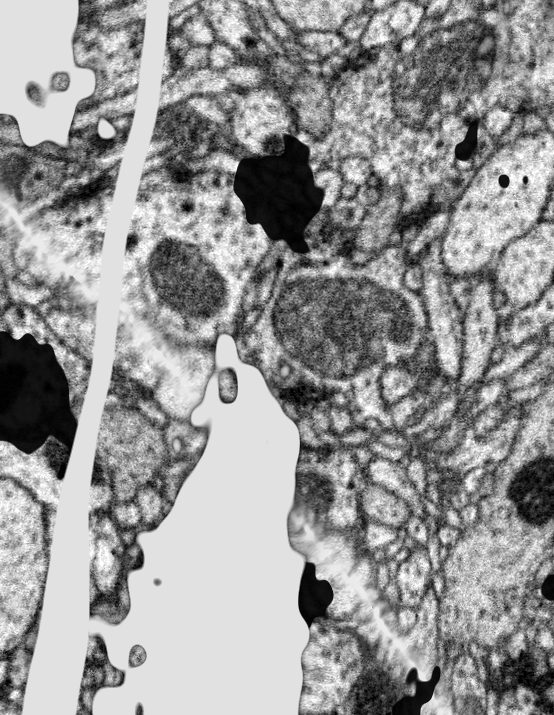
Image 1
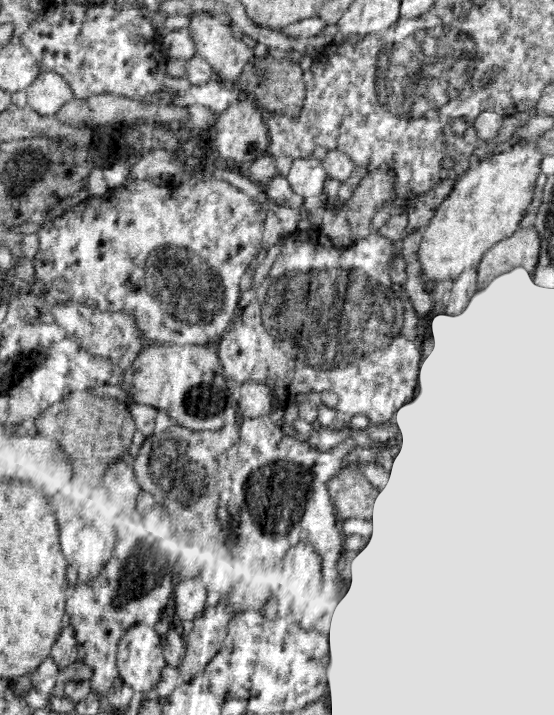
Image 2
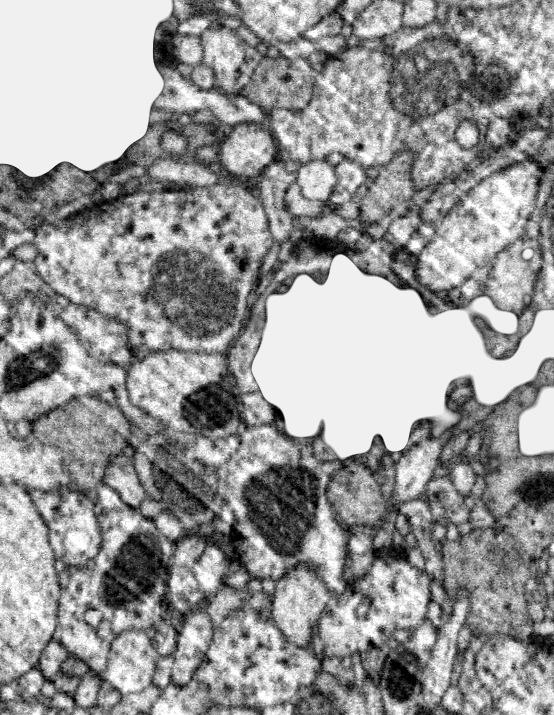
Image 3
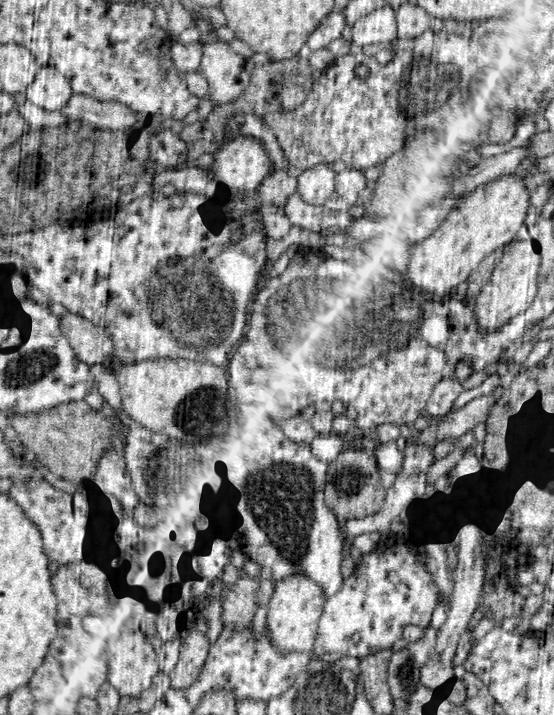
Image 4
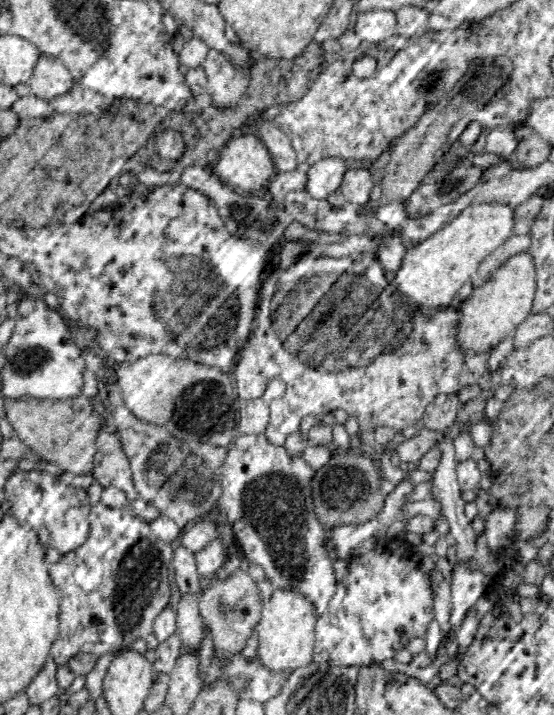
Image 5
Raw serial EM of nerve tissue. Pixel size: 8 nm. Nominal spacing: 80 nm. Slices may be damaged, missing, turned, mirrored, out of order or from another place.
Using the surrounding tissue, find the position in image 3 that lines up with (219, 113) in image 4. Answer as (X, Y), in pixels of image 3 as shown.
(222, 108)

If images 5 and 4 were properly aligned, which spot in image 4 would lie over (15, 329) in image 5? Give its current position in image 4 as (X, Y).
(12, 334)

